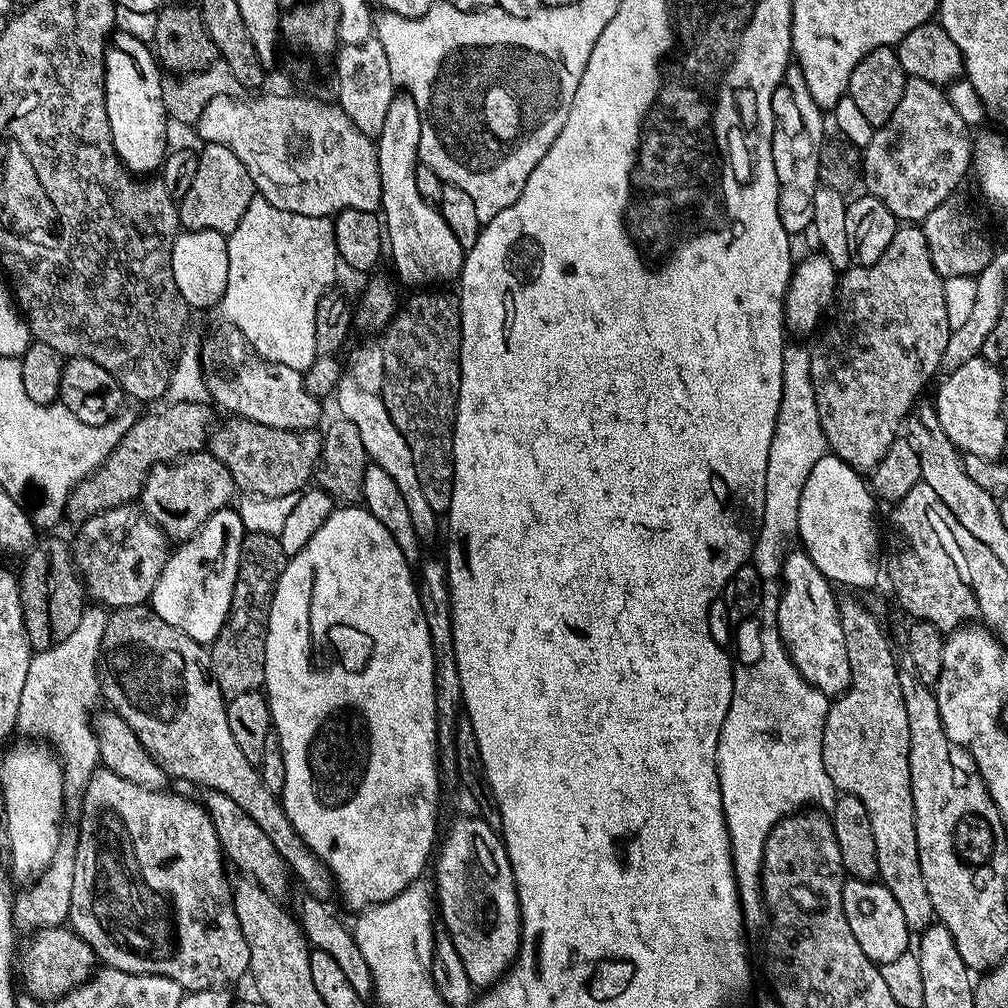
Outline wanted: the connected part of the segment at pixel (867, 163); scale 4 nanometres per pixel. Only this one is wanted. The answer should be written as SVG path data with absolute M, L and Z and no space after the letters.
M908 76L904 81L904 89L902 90L902 98L898 102L898 106L894 109L894 114L890 114L890 122L886 122L882 127L873 131L870 142L862 150L862 184L865 184L867 195L878 198L886 206L886 210L890 210L890 214L896 216L900 222L923 222L926 214L930 214L930 210L934 210L934 206L940 206L942 202L948 200L960 183L964 180L964 175L969 175L972 167L972 138L974 132L969 124L962 122L962 117L958 115L958 110L954 110L954 106L950 106L948 101L948 93L941 85L931 84L923 78Z

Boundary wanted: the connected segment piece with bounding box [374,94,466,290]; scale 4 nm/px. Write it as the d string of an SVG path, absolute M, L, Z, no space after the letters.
M397 94L390 102L382 134L375 137L378 174L382 182L382 198L379 211L382 213L382 228L386 233L386 248L392 251L392 264L396 267L395 279L401 285L409 284L412 290L425 286L440 286L443 280L455 281L464 265L466 250L454 238L446 218L442 218L439 207L428 204L418 194L416 165L420 163L420 139L422 122L414 98Z

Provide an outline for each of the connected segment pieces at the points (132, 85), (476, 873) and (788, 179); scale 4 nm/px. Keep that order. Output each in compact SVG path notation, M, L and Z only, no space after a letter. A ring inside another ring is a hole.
M113 31L108 49L104 52L106 118L110 118L114 150L124 167L133 174L155 173L164 163L169 147L164 137L168 132L170 117L164 110L162 98L162 68L149 45L147 48L132 32L120 31Z
M464 814L459 818L461 820L456 820L449 826L445 836L443 833L438 844L438 855L434 860L434 868L436 864L434 900L438 905L439 919L440 916L444 919L443 931L454 942L454 950L458 950L462 966L466 966L466 978L470 978L473 989L487 990L504 979L516 960L520 949L520 903L501 833L495 828L486 826L486 822L481 820L479 815Z
M790 66L784 72L780 85L774 90L772 99L774 114L774 134L772 153L774 154L774 174L778 174L778 218L789 234L808 232L814 218L814 190L821 183L820 149L826 143L824 137L825 113L810 98L806 78L798 66Z

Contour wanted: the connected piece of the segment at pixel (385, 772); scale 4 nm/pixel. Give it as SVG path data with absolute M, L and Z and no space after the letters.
M336 506L326 522L322 523L312 538L304 546L300 553L294 554L284 566L282 578L276 584L276 593L272 599L270 606L270 614L268 615L268 633L266 634L266 670L264 671L264 687L263 691L268 697L268 705L270 706L270 714L272 715L272 727L275 735L280 737L280 745L282 746L282 754L286 758L286 782L284 783L284 791L282 793L282 803L286 814L290 818L290 822L294 826L301 838L306 842L306 846L310 846L310 850L314 850L314 854L321 860L324 865L331 870L332 879L336 881L339 891L344 891L344 900L350 907L355 910L363 910L373 907L382 902L386 902L390 898L394 898L402 890L408 889L412 884L417 883L421 879L420 875L424 872L424 867L429 867L430 857L433 855L434 849L438 844L438 832L436 836L436 811L440 808L440 780L442 781L442 773L440 771L440 761L438 759L438 749L436 747L436 707L434 706L434 650L430 646L430 630L426 630L426 614L422 614L422 602L420 601L420 590L418 587L417 577L414 575L413 565L402 554L402 550L398 550L398 542L394 542L394 538L390 534L390 530L386 530L386 526L382 526L382 522L378 522L378 518L374 518L374 514L370 514L368 509L363 506Z

